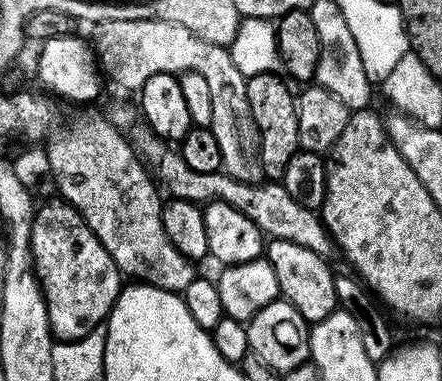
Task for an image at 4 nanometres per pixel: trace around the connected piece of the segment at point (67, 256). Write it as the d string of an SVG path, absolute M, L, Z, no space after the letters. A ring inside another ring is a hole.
M54 196L50 202L36 207L30 252L54 339L74 342L108 319L122 292L123 275L107 248L103 248L71 203Z

